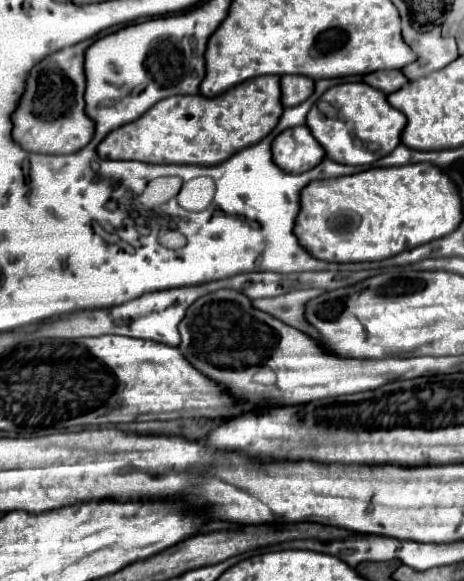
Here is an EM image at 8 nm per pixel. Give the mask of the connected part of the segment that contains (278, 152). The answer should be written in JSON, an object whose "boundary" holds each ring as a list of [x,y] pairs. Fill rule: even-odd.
{"boundary":[[[294,126],[278,134],[272,142],[272,160],[286,172],[302,174],[324,158],[324,150],[314,142],[308,126]]]}

